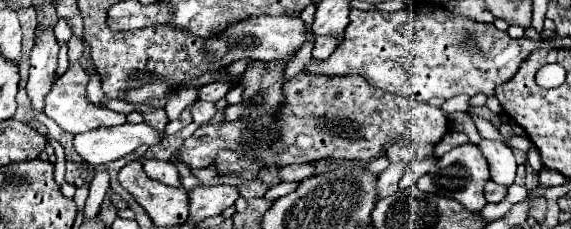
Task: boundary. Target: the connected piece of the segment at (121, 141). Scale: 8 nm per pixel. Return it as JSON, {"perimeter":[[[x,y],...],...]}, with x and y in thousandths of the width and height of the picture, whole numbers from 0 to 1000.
{"perimeter":[[[221,533],[214,550],[172,559],[172,568],[137,585],[130,594],[130,646],[147,707],[161,725],[175,725],[235,664],[249,629],[266,646],[280,629],[287,603],[291,576],[280,576],[259,550],[256,533],[245,541]]]}

